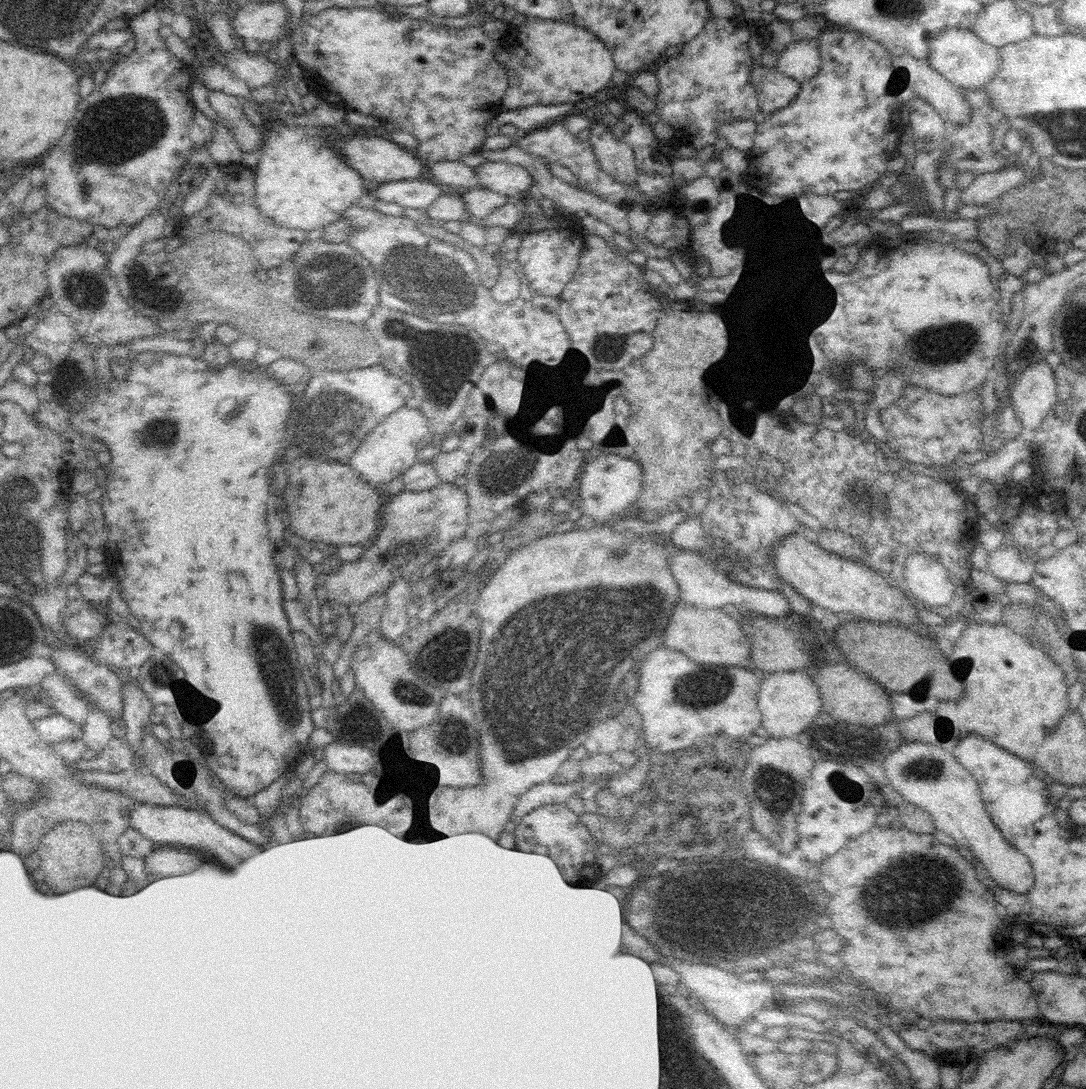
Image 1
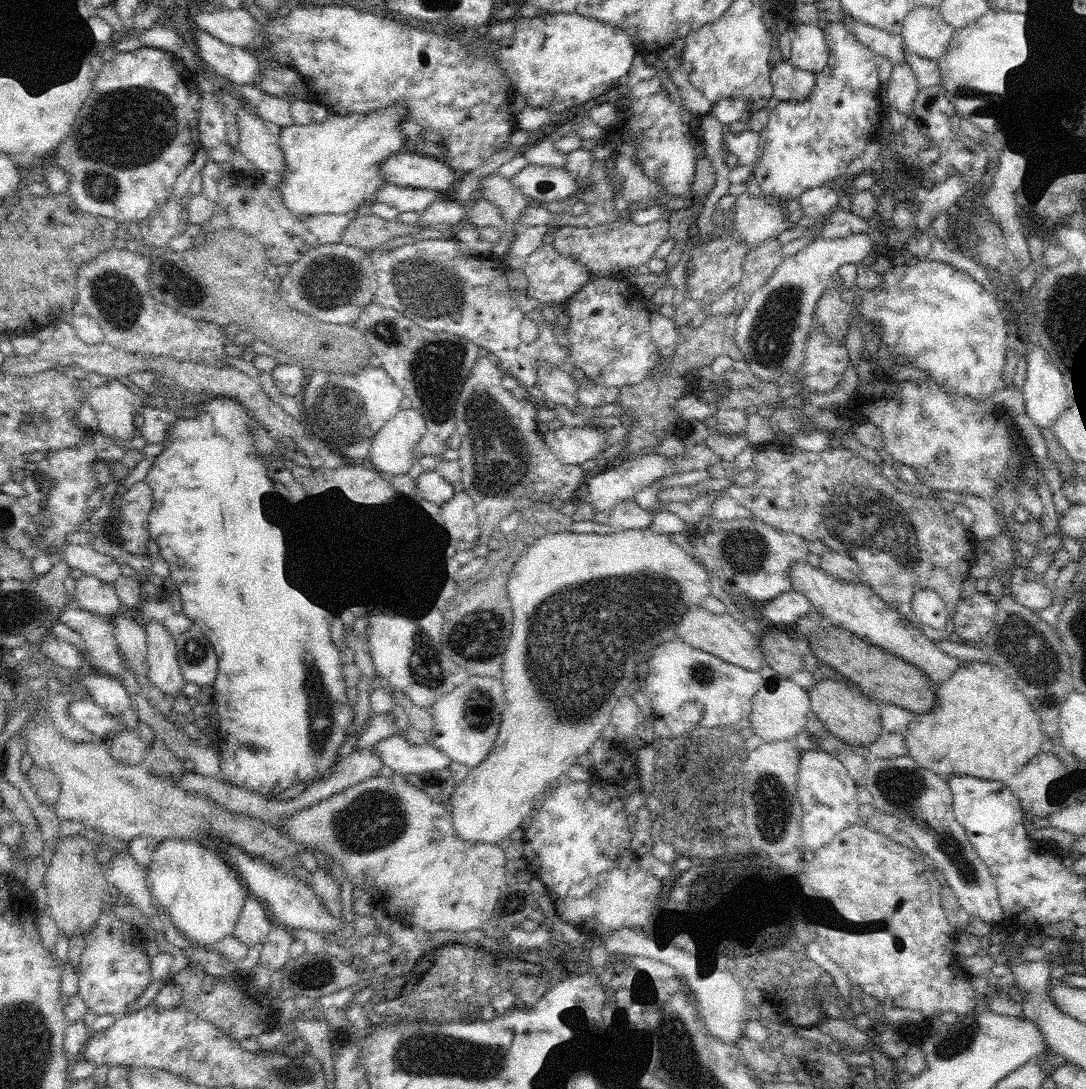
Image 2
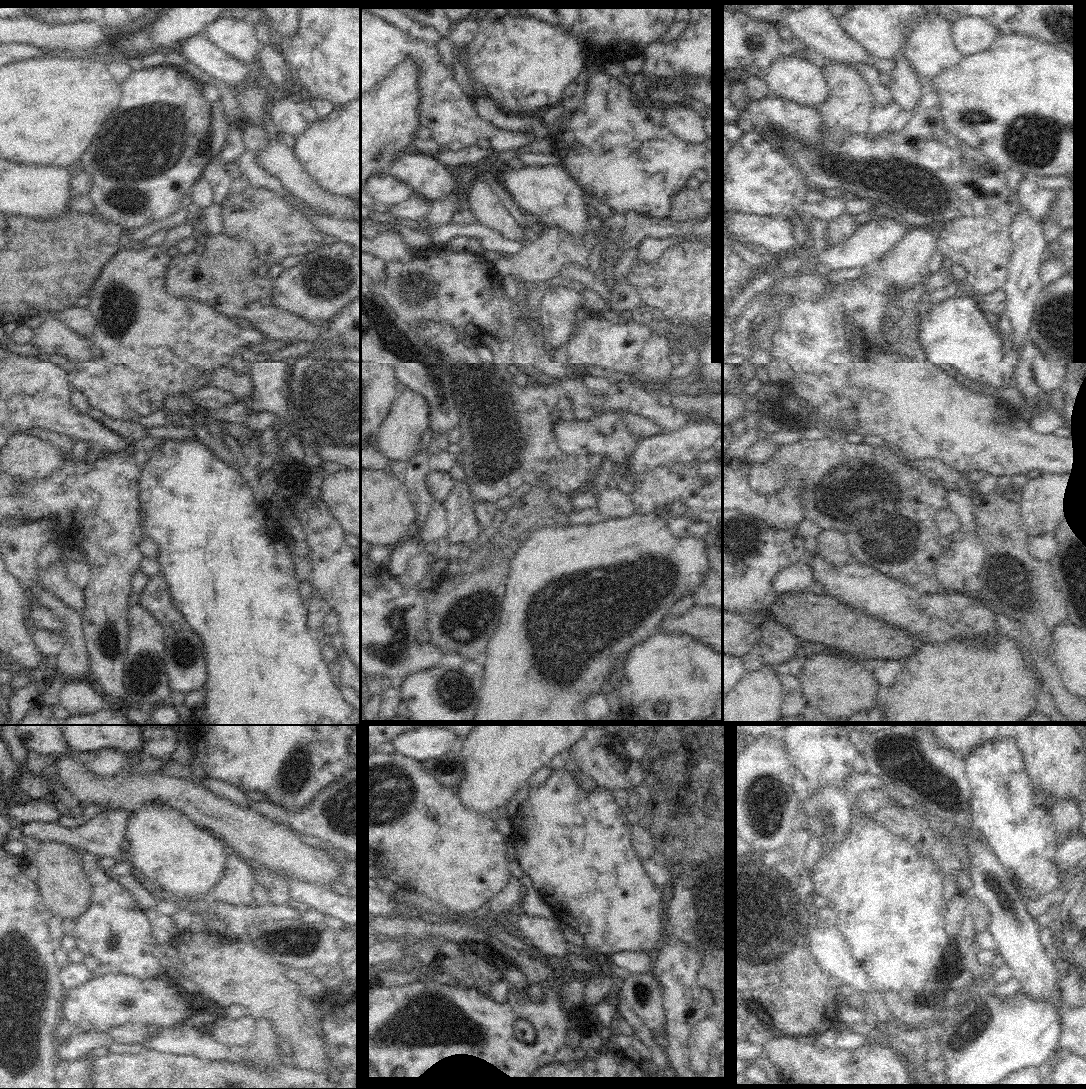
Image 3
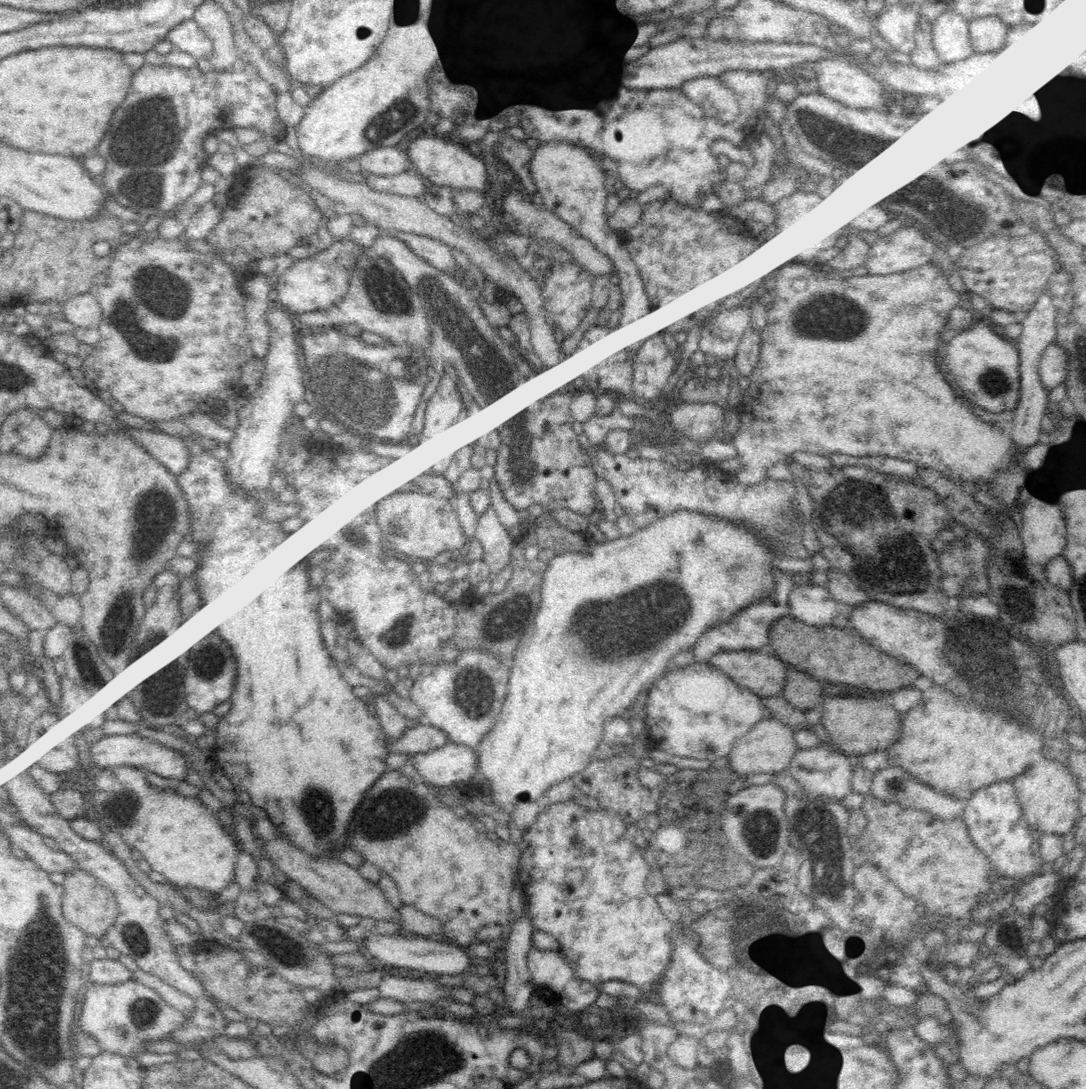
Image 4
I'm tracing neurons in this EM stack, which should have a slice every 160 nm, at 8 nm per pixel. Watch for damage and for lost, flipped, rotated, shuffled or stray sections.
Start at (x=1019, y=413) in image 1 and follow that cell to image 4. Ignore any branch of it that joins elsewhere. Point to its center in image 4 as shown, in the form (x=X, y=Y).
(x=1053, y=368)

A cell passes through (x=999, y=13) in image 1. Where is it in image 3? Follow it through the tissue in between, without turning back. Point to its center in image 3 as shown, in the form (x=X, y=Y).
(x=975, y=35)

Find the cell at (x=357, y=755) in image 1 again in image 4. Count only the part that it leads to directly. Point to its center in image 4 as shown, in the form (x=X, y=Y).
(x=450, y=763)

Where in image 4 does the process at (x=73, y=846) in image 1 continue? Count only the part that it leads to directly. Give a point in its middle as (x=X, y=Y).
(x=88, y=905)

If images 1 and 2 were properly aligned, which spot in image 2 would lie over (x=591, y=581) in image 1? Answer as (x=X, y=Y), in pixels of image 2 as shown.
(x=595, y=578)

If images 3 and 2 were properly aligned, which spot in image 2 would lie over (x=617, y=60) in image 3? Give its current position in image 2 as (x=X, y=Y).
(x=665, y=47)

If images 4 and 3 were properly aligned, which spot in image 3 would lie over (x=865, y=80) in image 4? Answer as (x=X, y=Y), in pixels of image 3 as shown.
(x=835, y=90)

